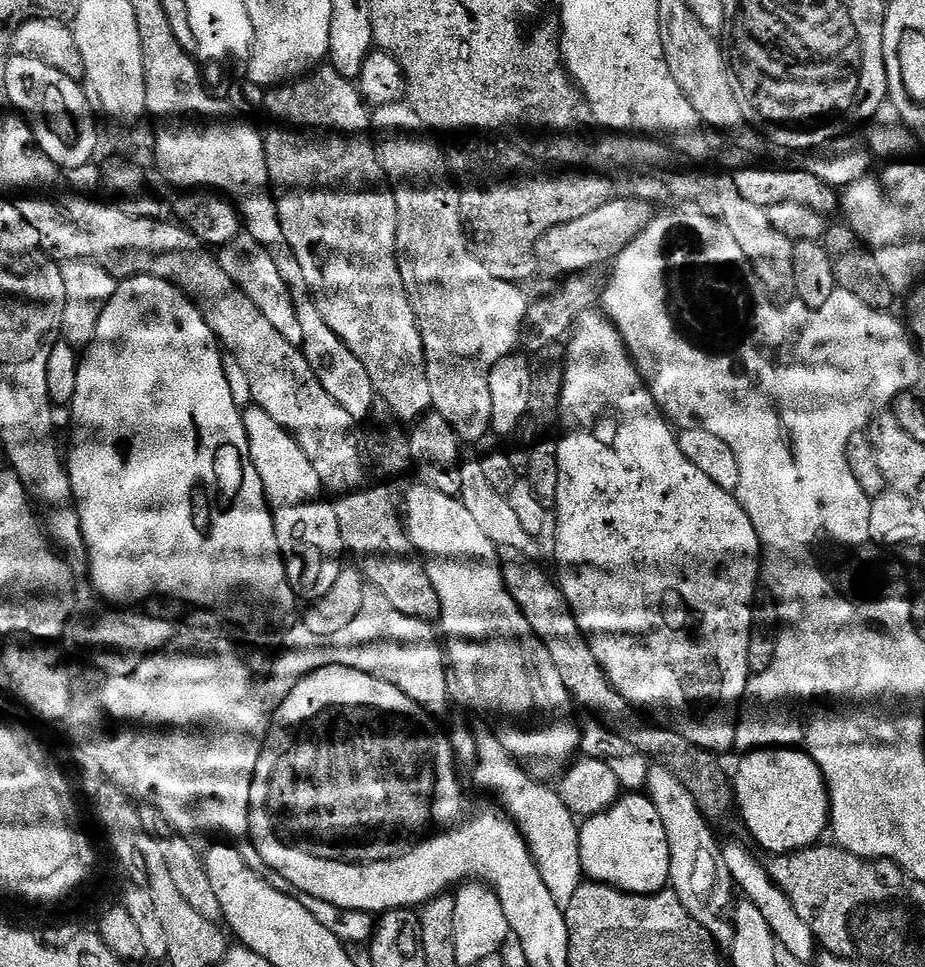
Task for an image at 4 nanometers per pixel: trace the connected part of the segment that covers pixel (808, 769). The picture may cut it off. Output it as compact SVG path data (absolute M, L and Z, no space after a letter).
M761 748L755 752L749 752L743 757L744 760L736 768L736 776L734 772L734 804L738 809L740 807L740 816L744 819L744 824L748 827L750 835L756 839L756 844L760 848L765 848L768 854L787 854L789 852L798 852L801 848L811 848L821 843L820 835L827 833L830 828L830 813L832 810L832 801L828 799L828 784L824 780L822 770L814 762L814 758L810 758L808 753L803 750L795 749L775 749Z

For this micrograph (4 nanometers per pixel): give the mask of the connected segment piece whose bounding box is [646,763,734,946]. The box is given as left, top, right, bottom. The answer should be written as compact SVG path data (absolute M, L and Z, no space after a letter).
M653 763L649 767L646 795L654 802L654 810L658 810L658 815L662 817L666 842L670 842L668 879L671 887L688 913L711 932L717 945L731 945L734 927L729 916L734 908L734 885L730 870L726 870L721 841L716 841L712 833L713 825L702 814L698 802L694 802L694 794L690 794L690 790L686 790L686 786L682 786L682 782L678 782L678 778L674 778L674 774L670 774L670 770L661 764Z

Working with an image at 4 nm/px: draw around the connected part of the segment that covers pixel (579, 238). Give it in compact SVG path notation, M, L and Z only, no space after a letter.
M614 198L606 206L594 210L594 214L586 214L586 218L576 218L574 222L547 232L536 243L537 261L543 267L545 264L550 271L564 272L563 274L590 270L615 261L620 252L626 250L626 246L630 246L630 242L634 242L634 238L638 238L638 234L650 223L649 205L635 198L627 199Z

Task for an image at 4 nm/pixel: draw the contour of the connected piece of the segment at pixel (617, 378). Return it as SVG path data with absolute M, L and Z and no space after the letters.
M591 310L581 314L570 332L570 339L566 344L560 415L562 428L564 424L564 437L559 437L558 440L558 498L554 509L555 575L558 577L560 593L566 598L572 616L588 640L590 650L594 650L594 658L598 658L606 678L614 686L614 690L618 690L618 694L626 698L626 702L645 713L657 712L661 716L659 719L670 726L673 732L682 734L682 738L694 742L694 746L704 748L710 754L731 753L736 746L738 709L750 679L748 651L752 633L752 602L758 591L756 579L759 581L762 576L760 539L746 510L733 493L722 490L718 482L710 482L710 478L706 478L706 474L702 474L702 470L698 470L698 466L693 466L686 459L686 454L682 454L673 425L665 419L656 405L656 399L650 394L648 384L641 378L634 357L624 345L622 334L603 311Z

